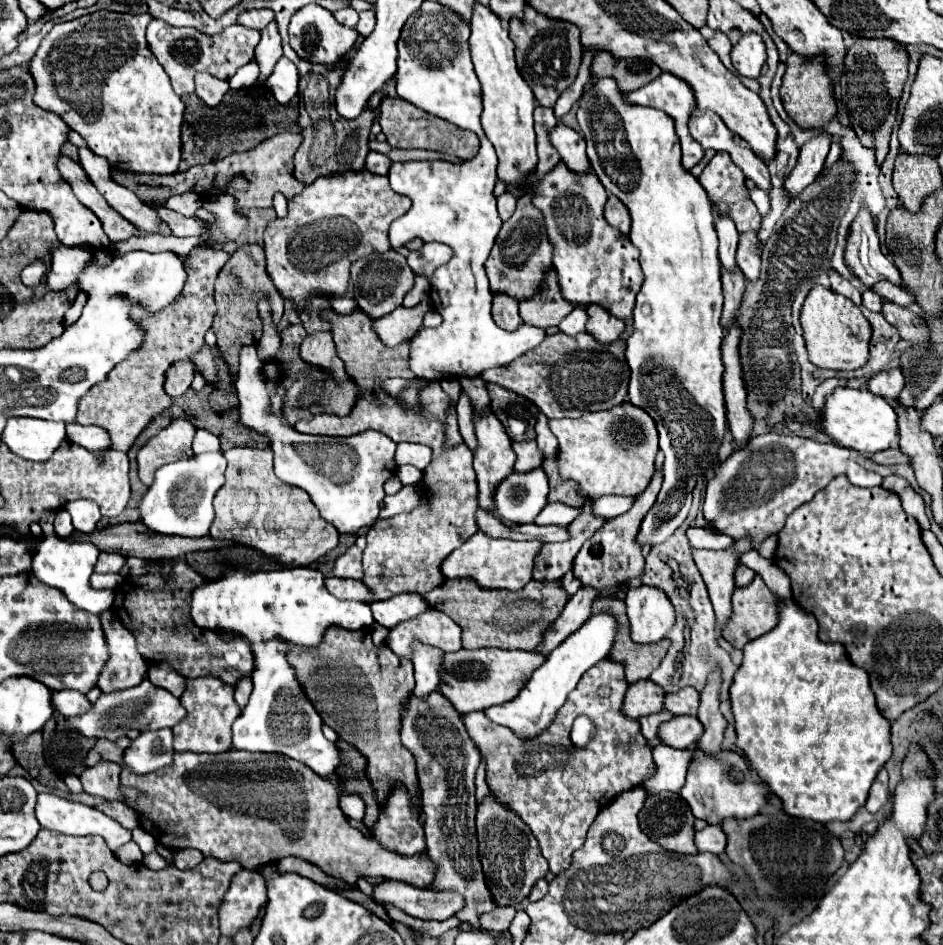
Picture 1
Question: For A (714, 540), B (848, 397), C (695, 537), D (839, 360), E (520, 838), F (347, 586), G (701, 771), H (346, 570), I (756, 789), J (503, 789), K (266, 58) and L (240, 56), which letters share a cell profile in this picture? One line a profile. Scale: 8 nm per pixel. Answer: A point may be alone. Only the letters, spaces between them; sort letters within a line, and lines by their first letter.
A C
B
D
E
F
G I
H
J
K
L

